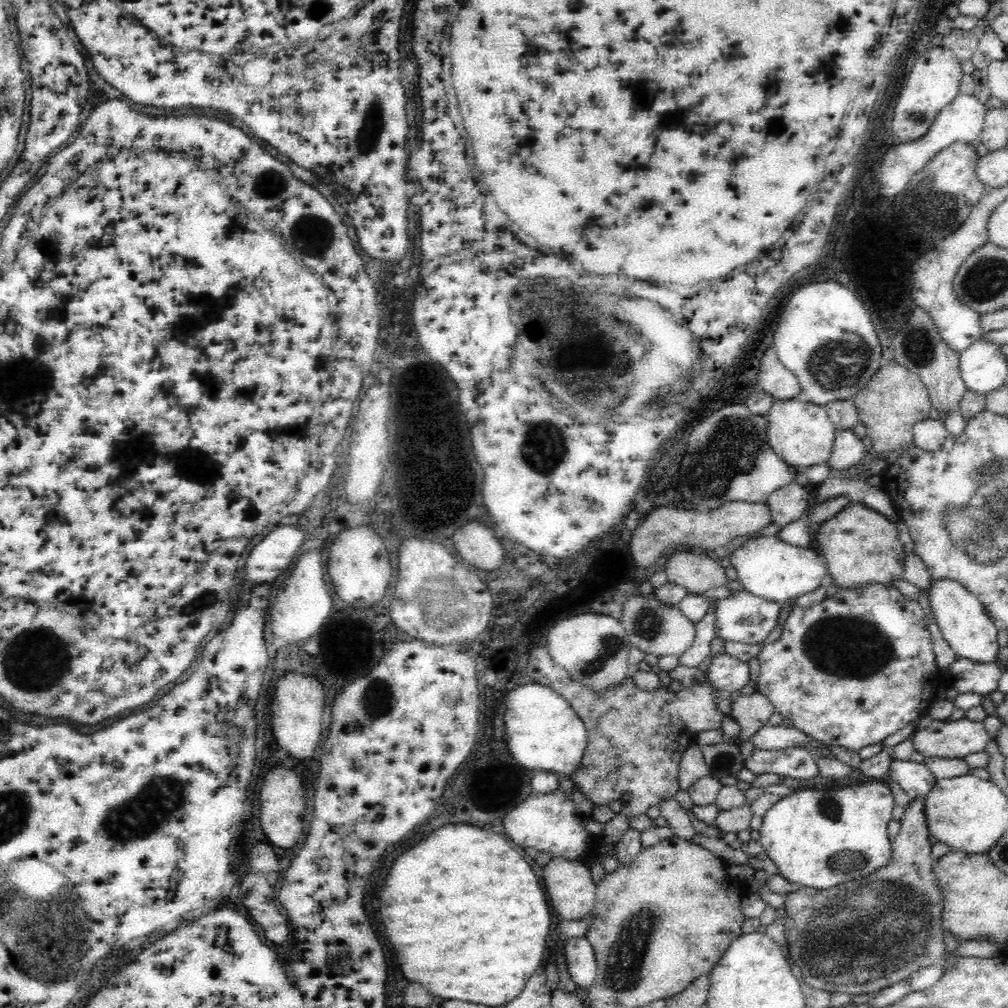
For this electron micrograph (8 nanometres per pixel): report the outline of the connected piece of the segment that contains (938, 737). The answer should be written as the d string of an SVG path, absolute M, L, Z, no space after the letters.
M932 720L912 734L913 749L925 757L964 758L980 752L991 739L982 722Z

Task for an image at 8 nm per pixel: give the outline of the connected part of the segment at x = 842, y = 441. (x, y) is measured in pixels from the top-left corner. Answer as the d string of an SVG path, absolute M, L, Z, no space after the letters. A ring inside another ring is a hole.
M838 429L827 464L831 471L846 471L860 463L864 456L866 456L864 444L853 430Z

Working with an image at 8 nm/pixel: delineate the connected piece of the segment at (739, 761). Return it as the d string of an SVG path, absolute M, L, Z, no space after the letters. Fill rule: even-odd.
M719 743L701 746L704 761L710 769L710 776L722 780L725 776L736 775L742 768L744 755L736 743Z

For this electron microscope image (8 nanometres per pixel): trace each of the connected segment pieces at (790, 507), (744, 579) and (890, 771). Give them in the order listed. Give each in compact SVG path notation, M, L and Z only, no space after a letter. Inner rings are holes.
M792 482L770 494L765 503L770 508L772 523L783 527L808 512L809 499L808 490L804 486Z
M758 535L748 539L729 557L744 589L753 595L781 604L817 589L828 575L827 562L822 553L815 552L810 547L792 546L776 535Z
M898 759L888 762L885 778L895 780L911 799L925 797L936 786L936 777L923 762Z

